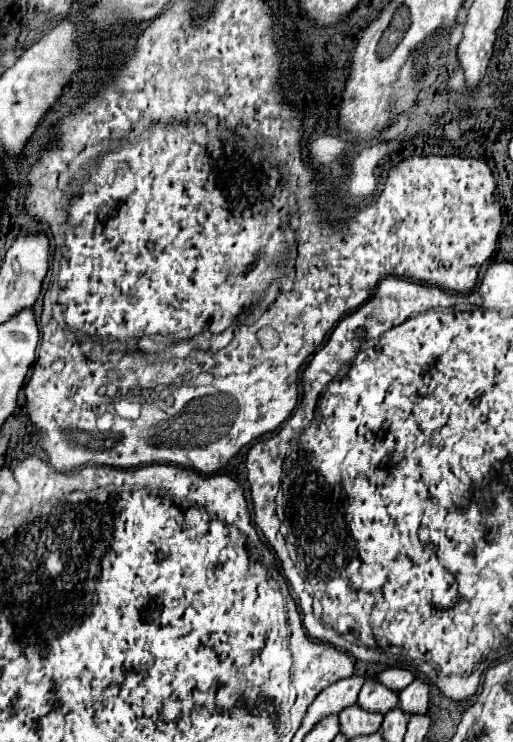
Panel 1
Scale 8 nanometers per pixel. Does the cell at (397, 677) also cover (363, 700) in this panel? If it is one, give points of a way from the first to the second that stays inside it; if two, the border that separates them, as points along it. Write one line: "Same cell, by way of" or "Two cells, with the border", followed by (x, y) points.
Two cells, with the border (374, 675), (382, 684), (384, 684), (384, 686), (387, 686), (392, 690), (397, 690), (399, 693)

